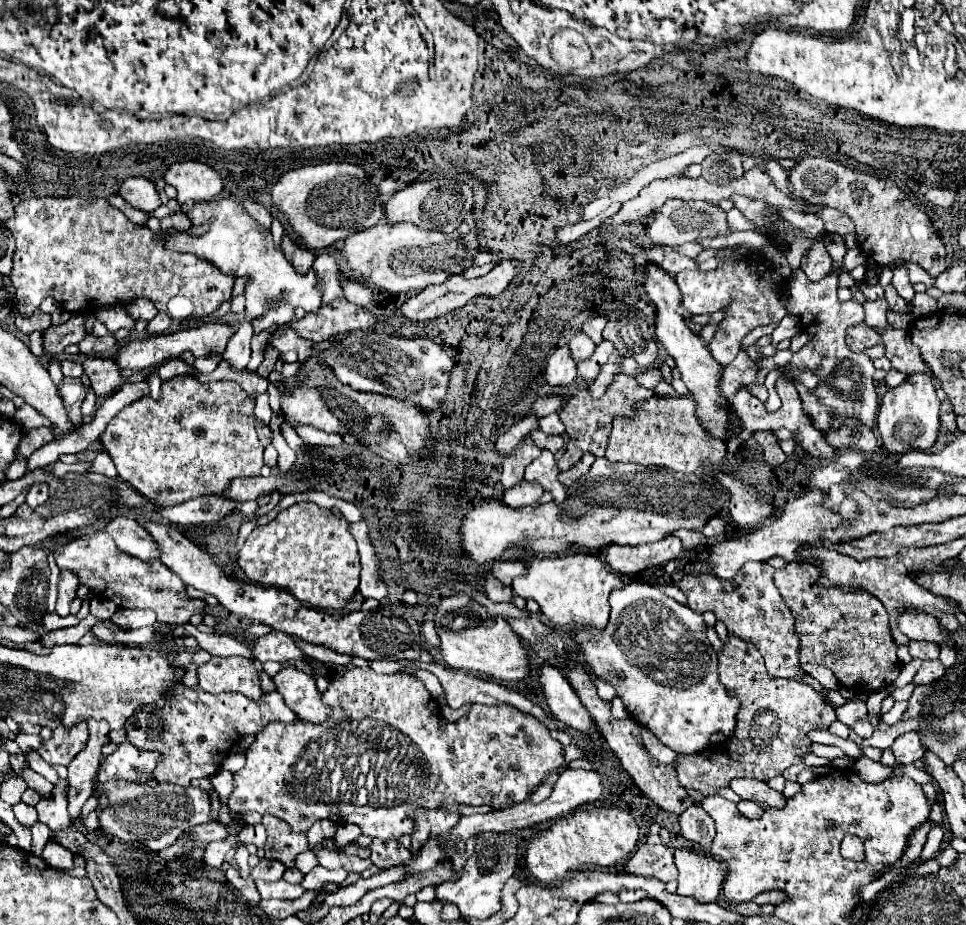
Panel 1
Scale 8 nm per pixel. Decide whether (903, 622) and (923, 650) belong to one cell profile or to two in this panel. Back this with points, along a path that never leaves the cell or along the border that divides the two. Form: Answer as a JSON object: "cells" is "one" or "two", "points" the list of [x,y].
{"cells":"two","points":[[910,641],[928,640],[930,641],[930,643],[937,643],[939,646]]}

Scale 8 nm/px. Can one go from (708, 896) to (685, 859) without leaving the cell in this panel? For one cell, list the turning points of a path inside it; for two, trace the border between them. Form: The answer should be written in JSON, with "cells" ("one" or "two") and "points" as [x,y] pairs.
{"cells":"one","points":[[701,892]]}

